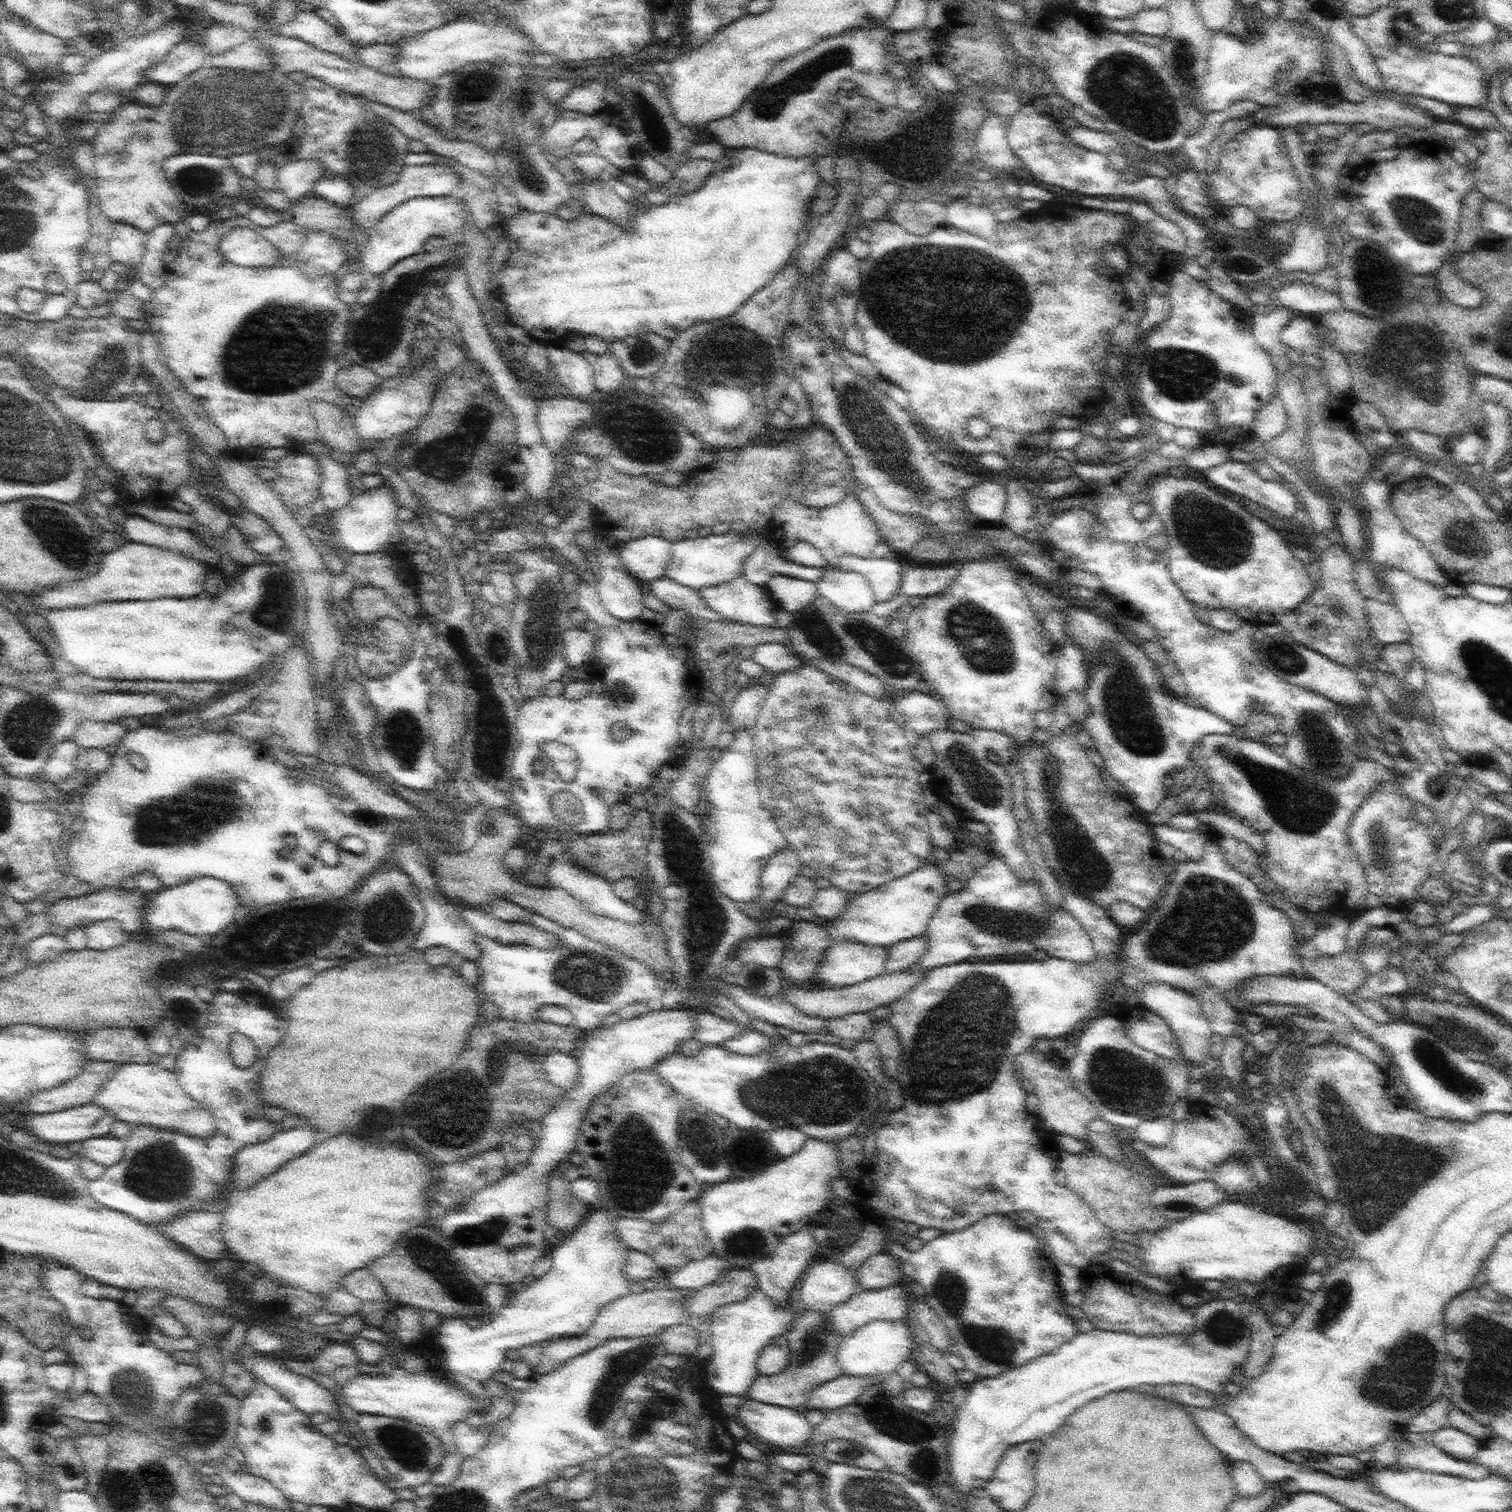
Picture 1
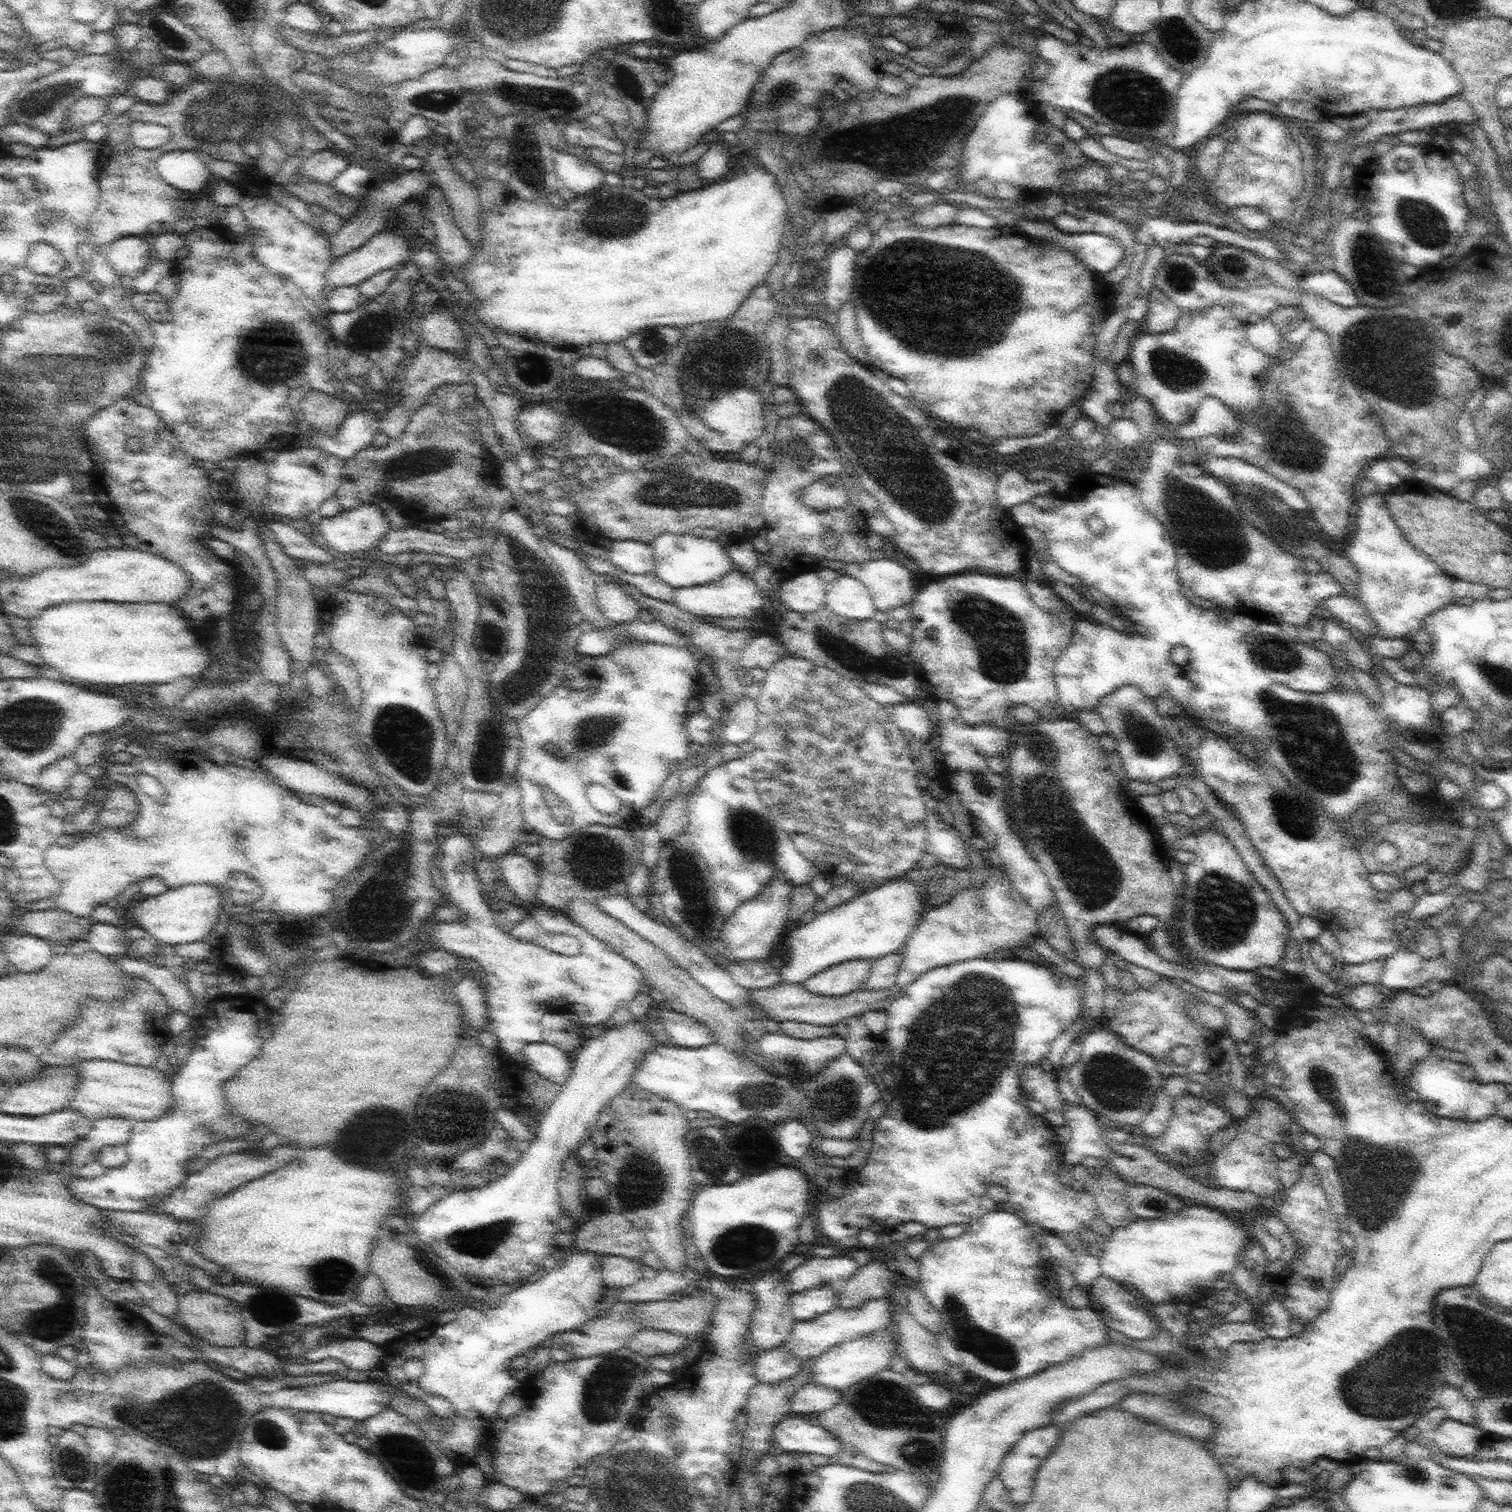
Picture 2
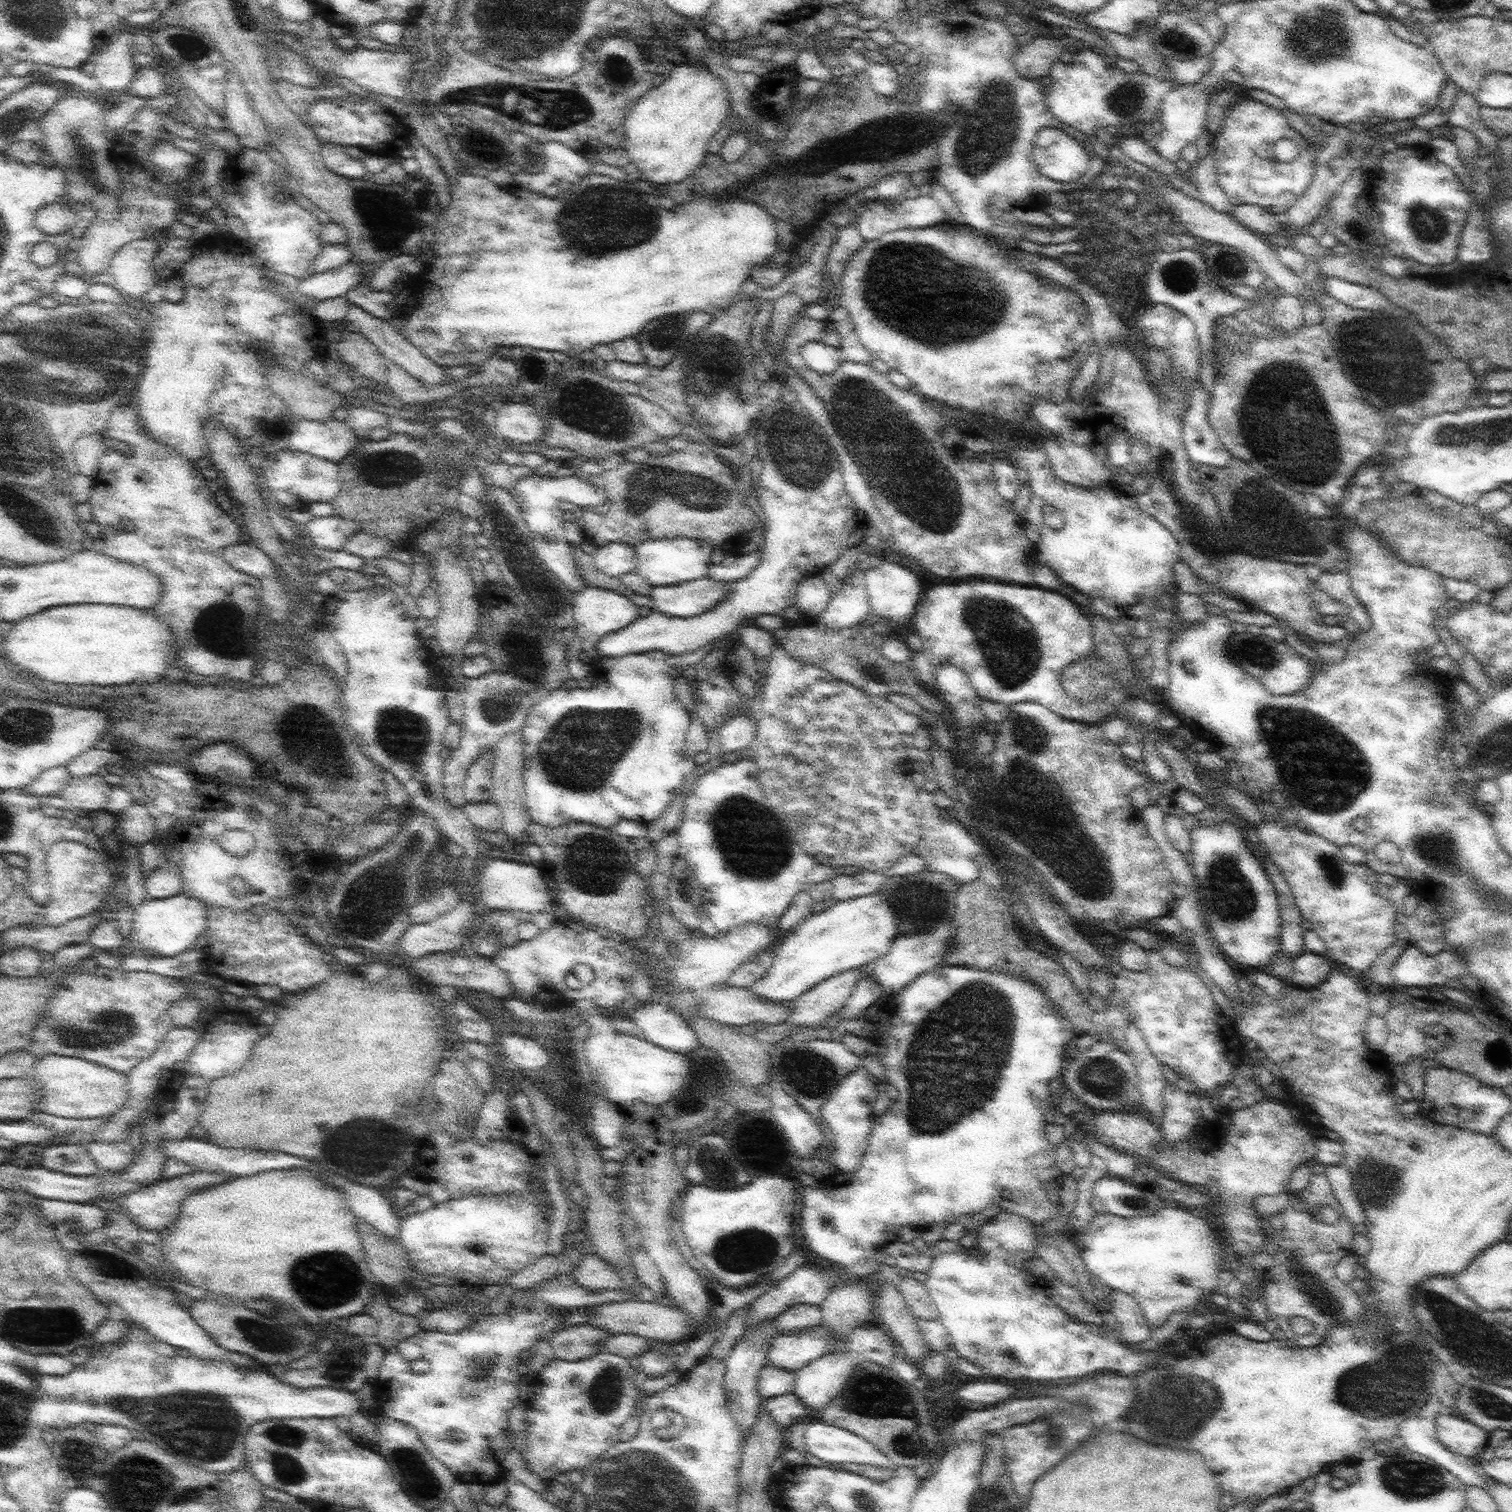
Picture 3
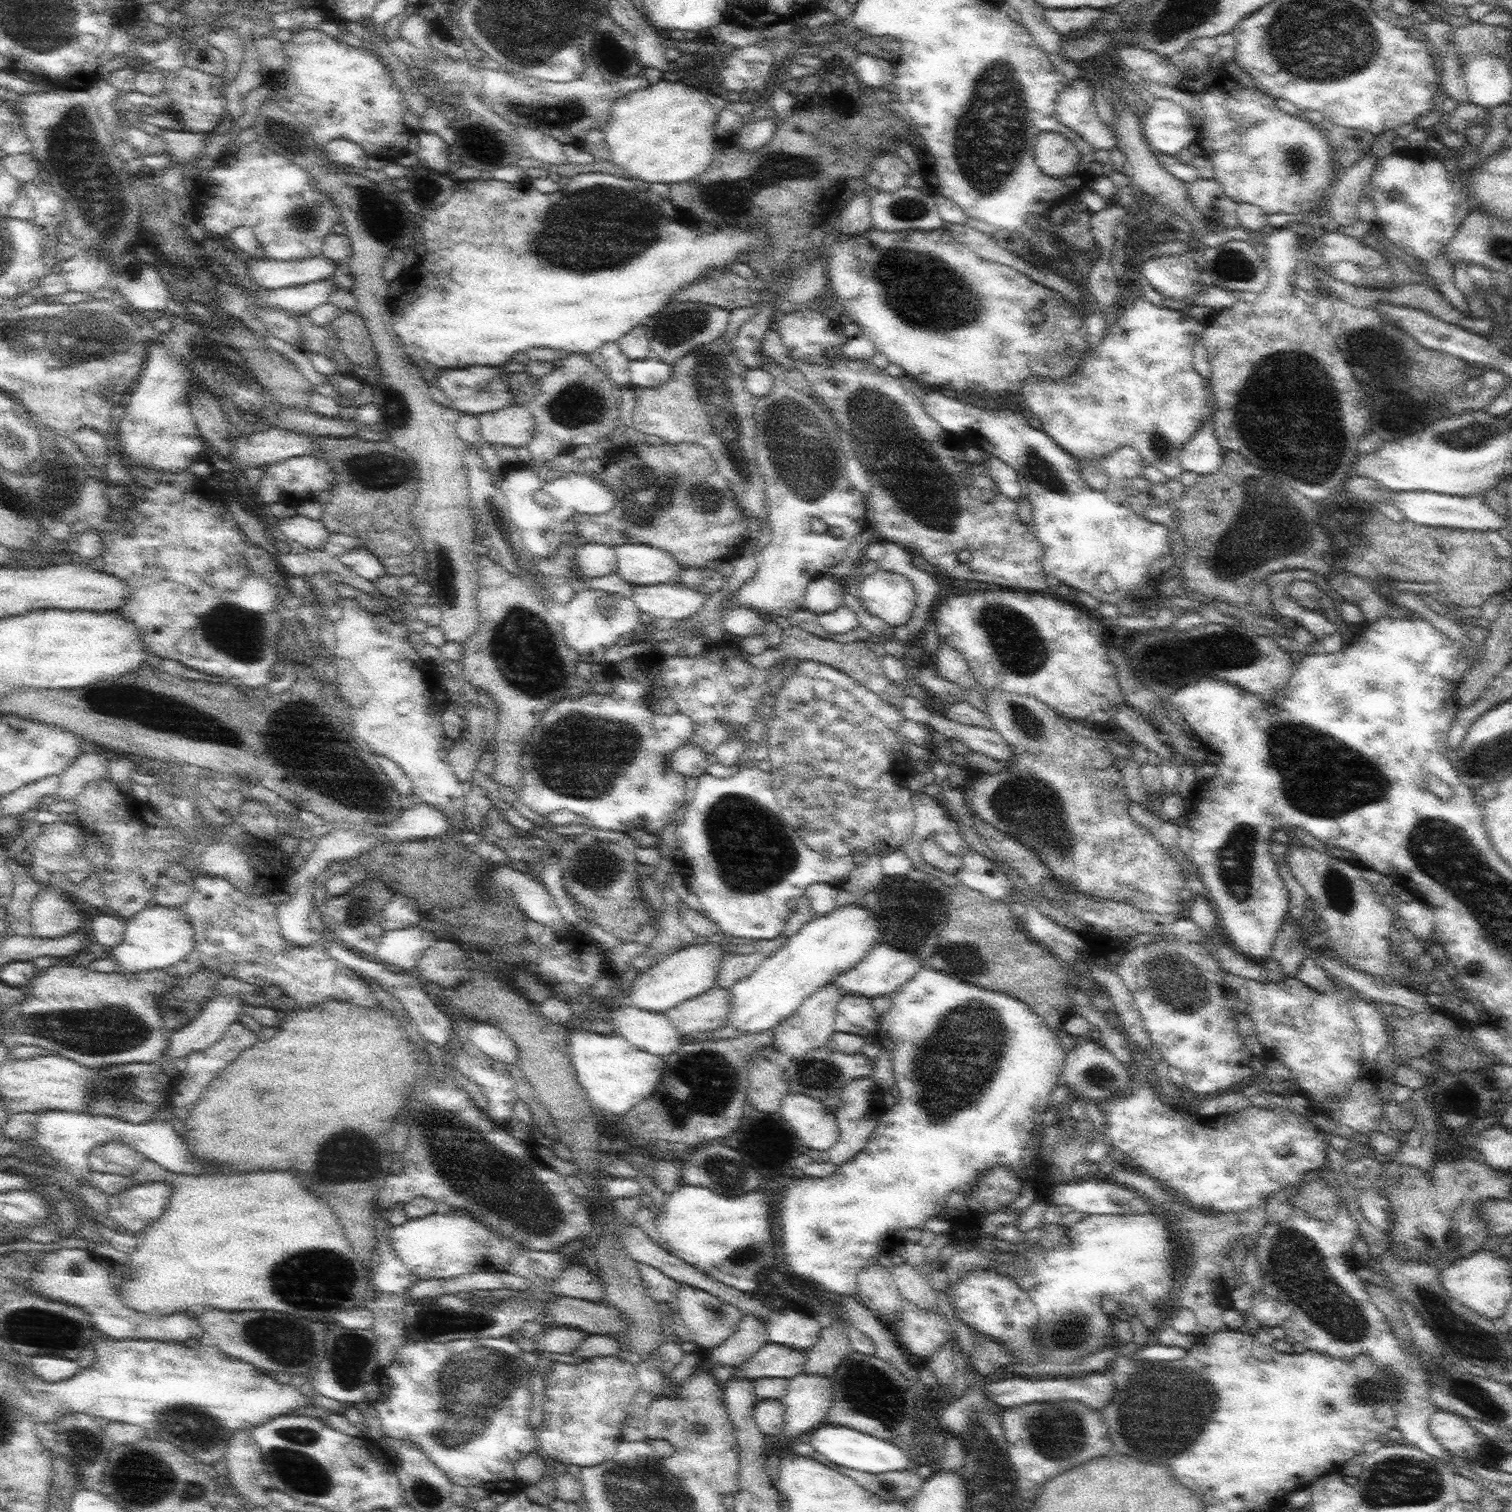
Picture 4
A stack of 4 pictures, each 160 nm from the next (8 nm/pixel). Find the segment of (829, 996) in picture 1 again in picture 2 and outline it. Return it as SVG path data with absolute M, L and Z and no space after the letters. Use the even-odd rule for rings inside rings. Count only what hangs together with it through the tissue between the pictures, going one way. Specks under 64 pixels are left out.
M783 983L764 990L751 990L751 1001L765 1012L770 1020L783 1023L796 1021L818 1026L834 1025L841 1021L848 1021L850 1017L857 1017L869 1010L885 1010L901 993L901 988L894 983L883 989L868 990L866 988L855 990L853 993L841 997L823 997L810 992L804 983Z

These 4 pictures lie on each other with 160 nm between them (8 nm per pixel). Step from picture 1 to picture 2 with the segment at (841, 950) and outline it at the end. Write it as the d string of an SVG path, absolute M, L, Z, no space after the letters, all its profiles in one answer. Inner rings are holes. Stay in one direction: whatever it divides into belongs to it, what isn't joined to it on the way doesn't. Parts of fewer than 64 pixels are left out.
M863 958L839 962L817 972L803 983L810 992L823 997L841 997L864 988L874 961L871 958Z

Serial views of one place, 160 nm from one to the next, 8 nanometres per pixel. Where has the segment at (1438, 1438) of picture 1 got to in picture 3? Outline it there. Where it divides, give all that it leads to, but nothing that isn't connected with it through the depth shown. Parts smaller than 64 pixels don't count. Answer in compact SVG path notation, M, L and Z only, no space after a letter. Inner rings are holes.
M1439 1414L1436 1430L1440 1442L1445 1444L1446 1448L1472 1459L1478 1458L1488 1444L1489 1432L1467 1418Z

